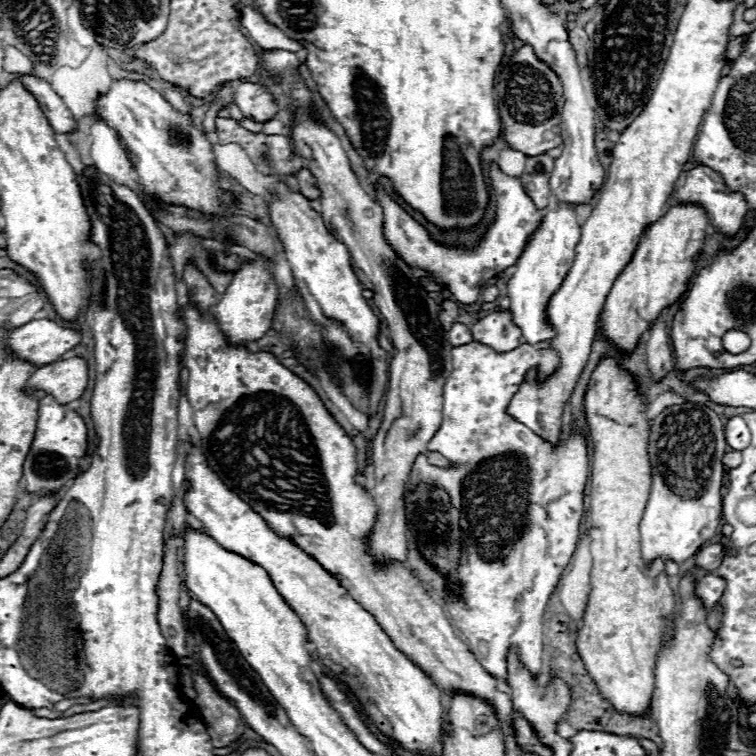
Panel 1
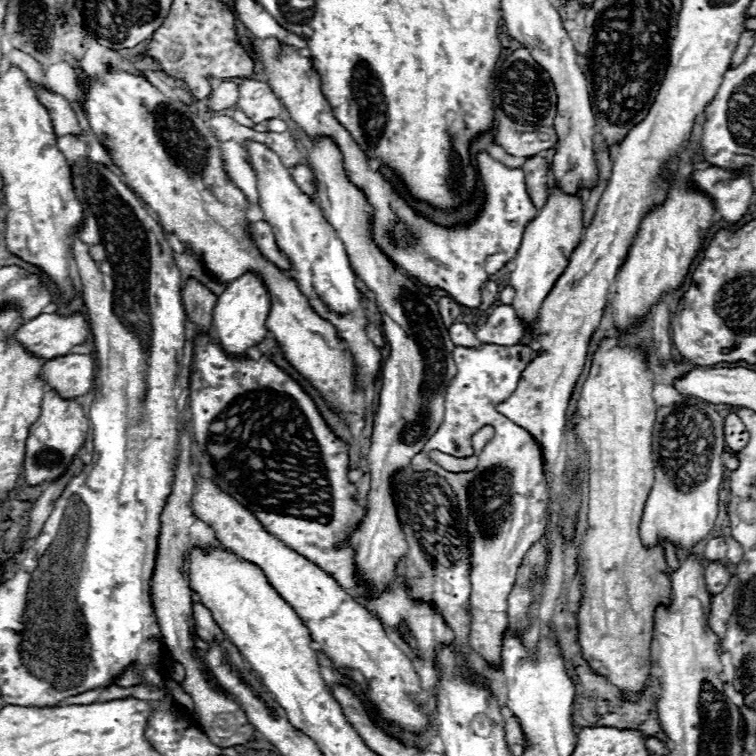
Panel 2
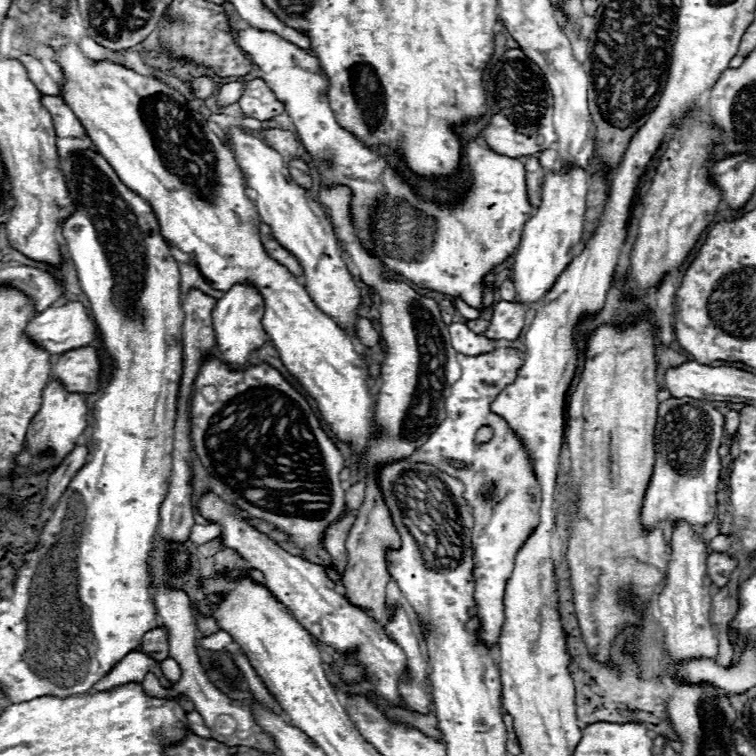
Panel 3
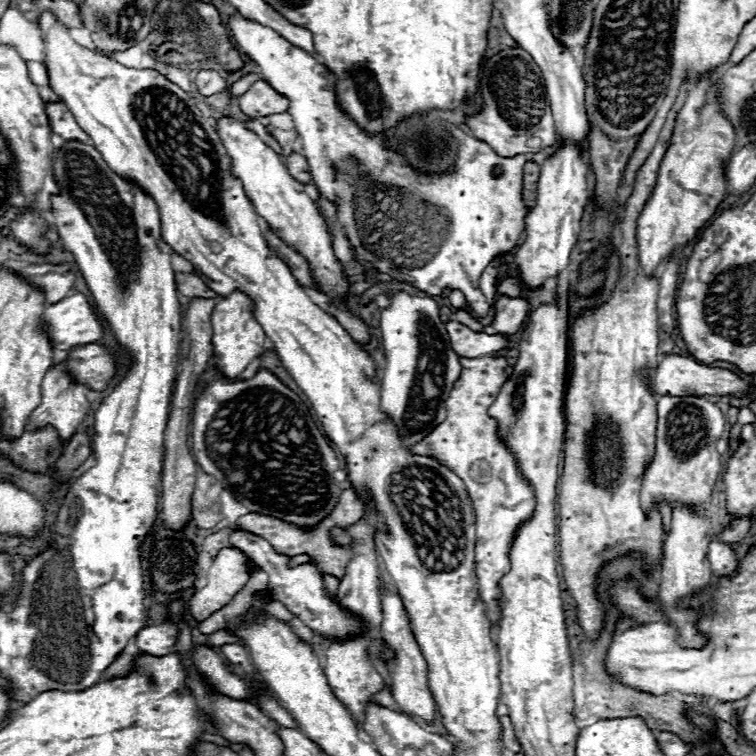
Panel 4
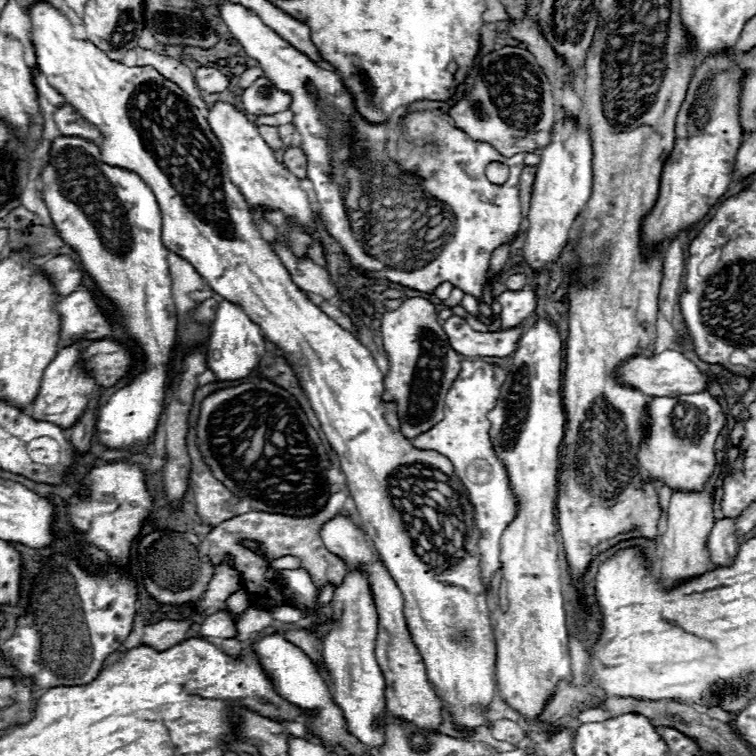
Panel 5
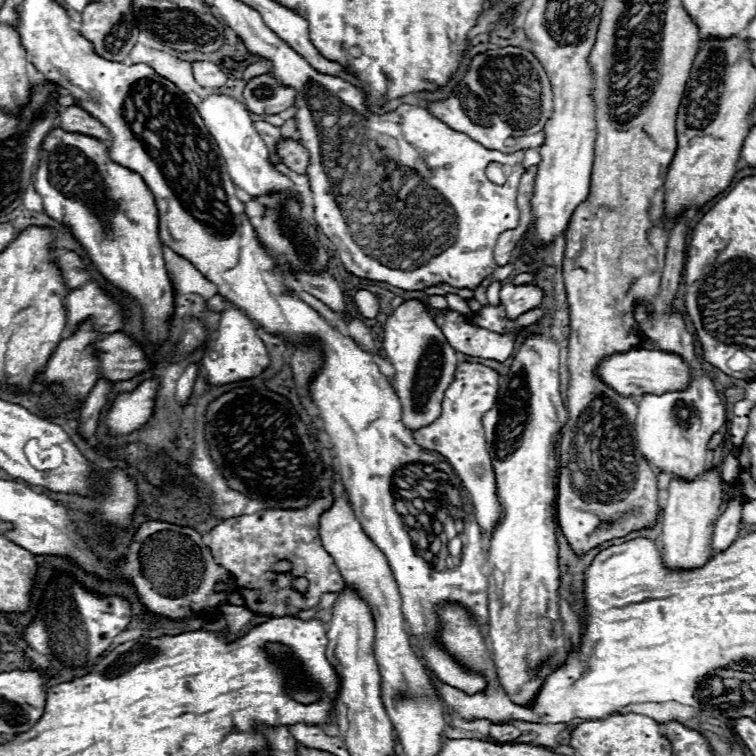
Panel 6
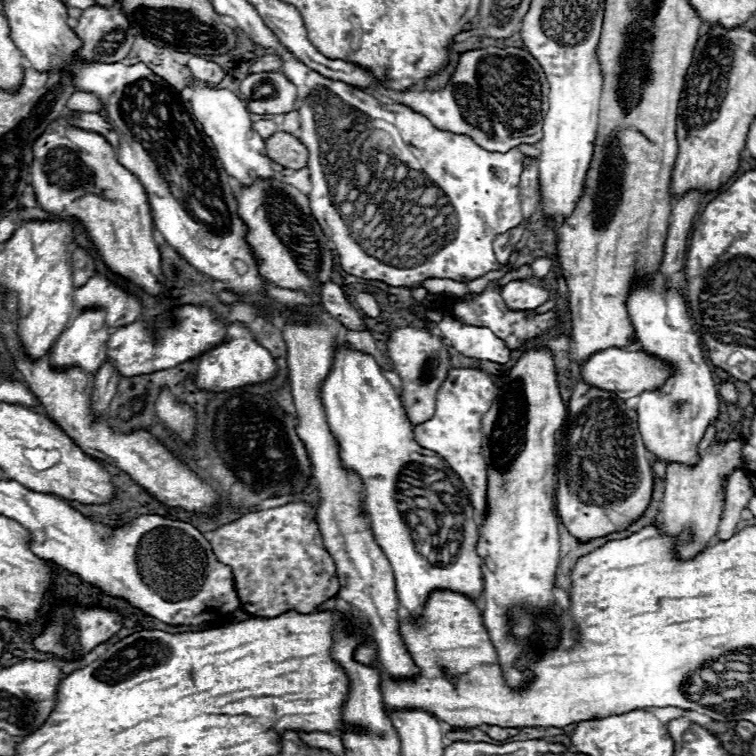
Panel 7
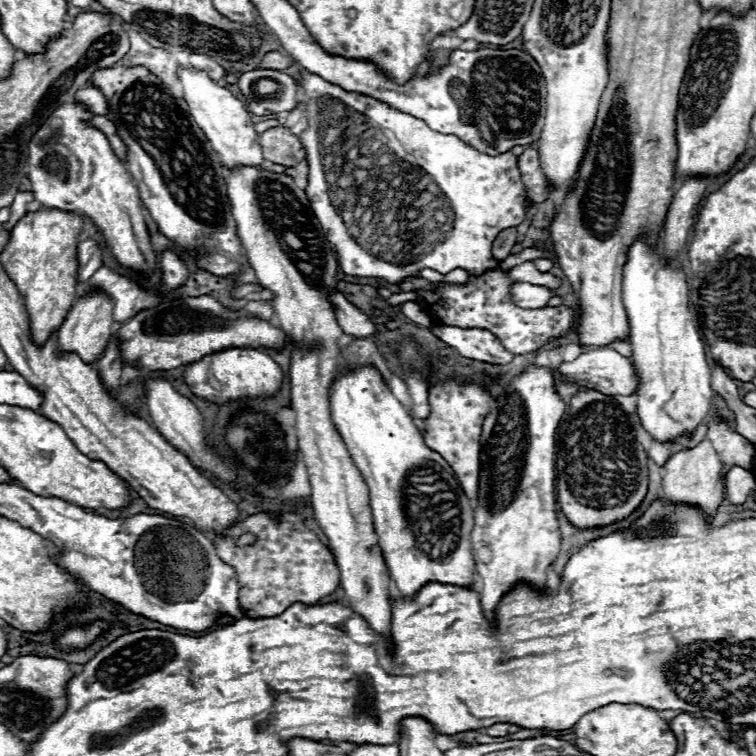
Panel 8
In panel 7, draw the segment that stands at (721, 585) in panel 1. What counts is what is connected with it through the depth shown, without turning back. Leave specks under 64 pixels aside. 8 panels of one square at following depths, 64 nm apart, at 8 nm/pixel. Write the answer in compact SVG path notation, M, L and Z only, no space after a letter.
M736 468L726 478L726 504L724 504L724 516L718 526L720 538L730 538L734 534L734 528L740 520L740 512L748 506L752 496L754 488L748 480L748 474L742 468Z

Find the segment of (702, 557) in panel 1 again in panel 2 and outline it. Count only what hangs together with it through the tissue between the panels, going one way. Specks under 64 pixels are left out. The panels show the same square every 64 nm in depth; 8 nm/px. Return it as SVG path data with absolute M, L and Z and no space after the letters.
M710 538L704 550L704 560L720 560L726 558L726 540L720 538Z

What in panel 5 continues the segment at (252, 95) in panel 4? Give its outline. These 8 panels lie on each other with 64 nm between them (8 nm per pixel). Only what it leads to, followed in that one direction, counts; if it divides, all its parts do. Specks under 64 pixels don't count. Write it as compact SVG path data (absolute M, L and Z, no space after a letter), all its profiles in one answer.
M268 78L254 80L244 92L242 92L242 108L246 114L264 116L264 114L276 114L290 108L290 94L278 90Z

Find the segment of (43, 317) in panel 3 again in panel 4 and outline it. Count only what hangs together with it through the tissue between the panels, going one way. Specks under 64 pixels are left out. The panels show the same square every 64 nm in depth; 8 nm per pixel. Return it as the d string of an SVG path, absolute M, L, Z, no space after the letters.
M80 292L50 304L44 314L54 350L70 350L78 344L90 344L104 336L92 304Z

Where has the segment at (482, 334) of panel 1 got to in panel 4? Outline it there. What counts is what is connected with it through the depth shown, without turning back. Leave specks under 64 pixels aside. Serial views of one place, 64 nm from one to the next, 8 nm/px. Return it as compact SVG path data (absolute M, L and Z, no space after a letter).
M500 296L496 300L496 318L492 324L485 326L486 334L516 334L520 326L524 324L528 312L530 312L530 302L528 298L510 298L510 296Z

